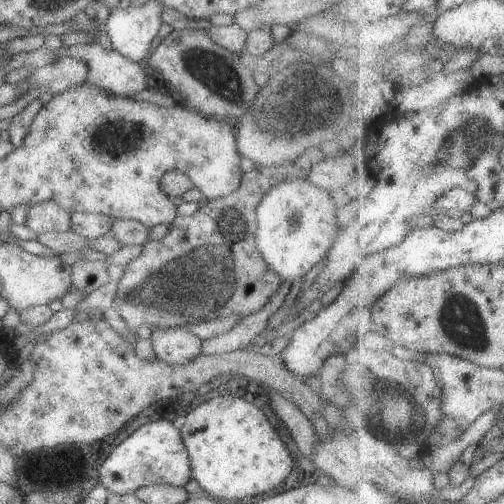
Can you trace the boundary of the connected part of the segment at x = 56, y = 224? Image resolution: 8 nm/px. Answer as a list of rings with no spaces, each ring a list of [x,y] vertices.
[[[51,200],[39,202],[26,210],[24,226],[36,235],[45,234],[45,232],[69,232],[70,214]]]

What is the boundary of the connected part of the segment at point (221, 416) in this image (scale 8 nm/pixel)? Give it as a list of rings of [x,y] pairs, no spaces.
[[[222,393],[199,404],[185,416],[179,432],[189,458],[191,479],[219,502],[269,492],[281,486],[293,470],[293,458],[269,420],[243,398]]]

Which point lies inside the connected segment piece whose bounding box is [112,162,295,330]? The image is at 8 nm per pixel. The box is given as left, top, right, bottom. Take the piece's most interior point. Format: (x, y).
(206, 267)

